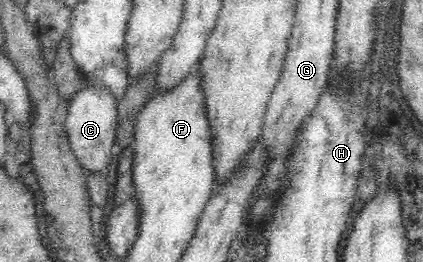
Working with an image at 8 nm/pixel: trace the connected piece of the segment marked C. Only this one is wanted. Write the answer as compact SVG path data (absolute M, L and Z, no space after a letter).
M86 86L84 91L76 95L67 109L67 134L71 151L87 175L100 177L108 171L112 163L112 147L116 143L118 130L117 103L108 92L100 87Z

